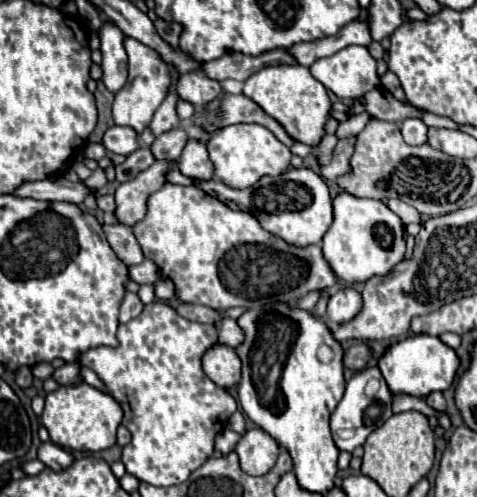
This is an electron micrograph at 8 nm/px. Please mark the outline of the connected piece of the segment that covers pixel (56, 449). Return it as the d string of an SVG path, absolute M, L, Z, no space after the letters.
M44 442L38 450L38 460L42 460L48 468L52 468L56 472L62 472L62 470L70 468L76 458L70 450L62 448L62 446L56 446L52 442Z

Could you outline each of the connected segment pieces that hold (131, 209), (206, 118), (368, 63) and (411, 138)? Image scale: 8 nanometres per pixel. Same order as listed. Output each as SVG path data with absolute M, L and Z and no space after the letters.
M154 162L148 170L140 172L136 178L120 184L114 192L116 210L114 216L124 226L134 226L146 214L146 198L166 184L164 174L172 170L172 162Z
M222 94L220 98L212 100L210 104L196 108L196 126L202 128L204 132L208 132L210 136L220 132L222 128L230 126L230 124L260 124L264 128L268 128L282 144L292 146L294 140L286 134L286 130L282 130L282 126L278 126L278 122L274 118L270 118L254 100L250 100L244 94Z
M350 44L334 56L320 58L310 66L312 76L340 98L356 98L380 86L376 60L366 46Z
M406 118L406 120L402 120L400 130L402 130L404 140L406 140L410 146L426 144L426 132L428 132L428 126L426 126L420 118Z

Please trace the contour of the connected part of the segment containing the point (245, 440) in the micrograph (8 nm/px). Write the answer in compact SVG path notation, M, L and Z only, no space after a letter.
M254 428L242 434L234 450L240 458L240 468L250 476L268 474L278 460L278 442L262 428Z

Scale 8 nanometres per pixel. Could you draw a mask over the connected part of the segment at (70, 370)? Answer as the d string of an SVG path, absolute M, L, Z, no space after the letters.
M64 364L52 372L52 378L58 384L78 384L82 378L78 376L78 364Z

